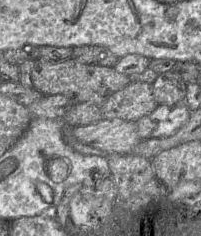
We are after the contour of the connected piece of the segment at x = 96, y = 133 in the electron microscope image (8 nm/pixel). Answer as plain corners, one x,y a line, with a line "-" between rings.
118,118
71,128
74,137
86,145
104,151
106,154
130,154
141,141
135,121

